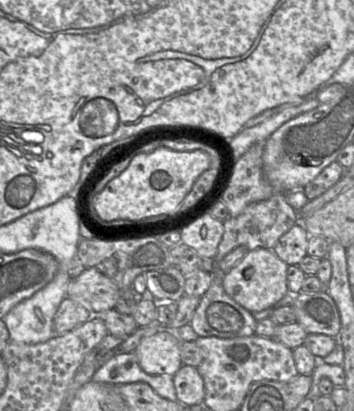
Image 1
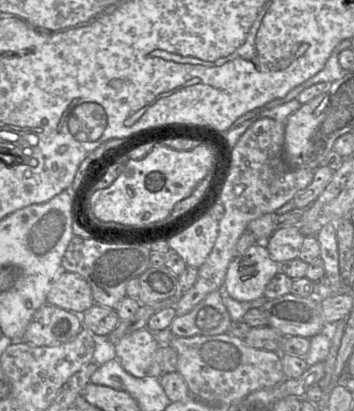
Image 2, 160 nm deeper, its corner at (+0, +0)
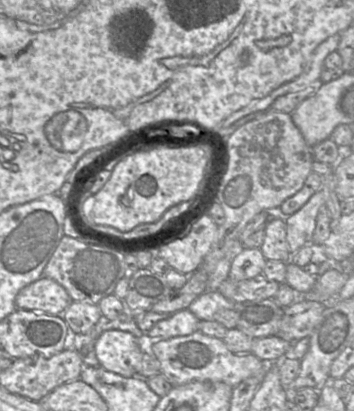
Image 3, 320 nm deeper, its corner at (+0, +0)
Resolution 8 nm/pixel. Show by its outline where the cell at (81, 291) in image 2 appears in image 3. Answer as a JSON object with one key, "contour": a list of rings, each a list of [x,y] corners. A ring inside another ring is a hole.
{"contour":[[[40,277],[23,287],[15,298],[16,309],[62,315],[72,299],[58,282]]]}

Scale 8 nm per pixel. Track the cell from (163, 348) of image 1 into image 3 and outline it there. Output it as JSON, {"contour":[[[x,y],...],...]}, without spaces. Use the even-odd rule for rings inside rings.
{"contour":[[[104,331],[96,340],[94,351],[102,368],[124,377],[138,377],[143,351],[131,333]]]}

